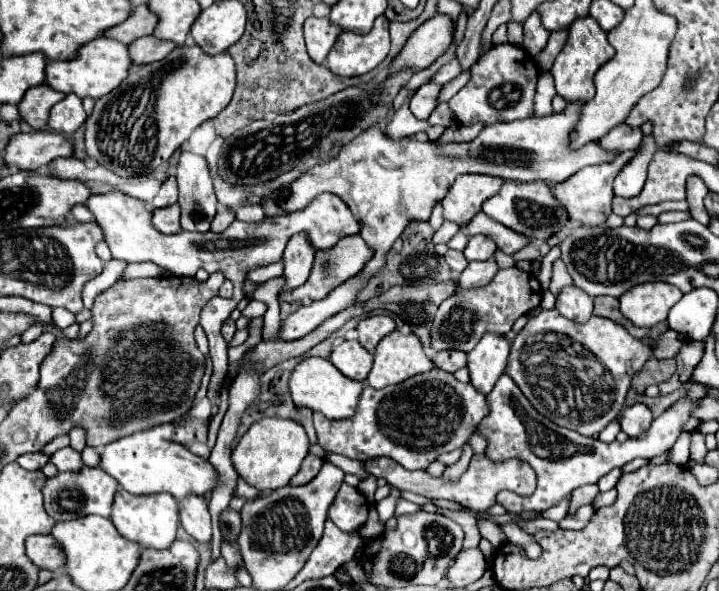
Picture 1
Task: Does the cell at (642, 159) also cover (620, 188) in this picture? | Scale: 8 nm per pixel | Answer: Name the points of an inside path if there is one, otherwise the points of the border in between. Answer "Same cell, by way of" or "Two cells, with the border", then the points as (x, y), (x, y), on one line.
Same cell, by way of (626, 190)

